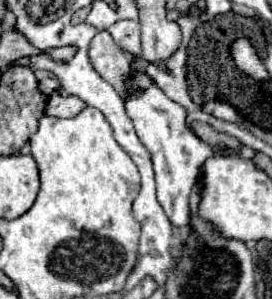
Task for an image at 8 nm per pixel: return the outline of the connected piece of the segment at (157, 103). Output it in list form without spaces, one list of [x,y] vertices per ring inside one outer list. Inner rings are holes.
[[[137,72],[133,76],[127,76],[125,92],[127,92],[127,96],[123,100],[125,100],[127,116],[135,124],[135,132],[137,132],[139,140],[143,142],[143,146],[149,150],[151,160],[153,160],[159,204],[163,206],[171,224],[181,230],[181,238],[185,240],[189,234],[189,192],[197,182],[199,166],[209,156],[215,156],[215,154],[223,154],[223,156],[237,154],[243,160],[251,160],[255,156],[255,150],[251,150],[247,146],[241,146],[237,150],[231,150],[225,144],[211,146],[211,144],[203,142],[201,138],[197,138],[185,124],[187,110],[181,104],[169,100],[165,96],[165,92],[153,82],[153,78],[147,72]]]

